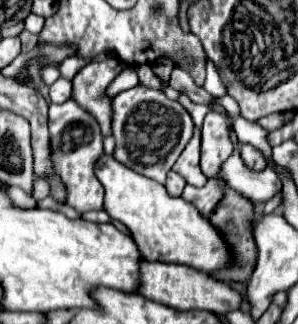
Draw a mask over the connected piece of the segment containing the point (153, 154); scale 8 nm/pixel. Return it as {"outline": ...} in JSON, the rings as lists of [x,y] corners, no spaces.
{"outline":[[[135,86],[113,98],[113,138],[117,144],[115,160],[141,176],[163,184],[181,150],[191,140],[193,130],[191,114],[177,100],[169,100],[161,90]]]}

